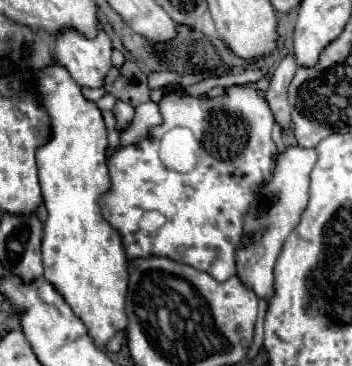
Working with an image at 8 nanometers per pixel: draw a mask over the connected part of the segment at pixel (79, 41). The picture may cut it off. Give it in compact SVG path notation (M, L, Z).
M72 27L60 29L56 35L56 61L84 87L104 87L104 77L112 67L110 51L112 41L102 27L94 39L84 37Z

